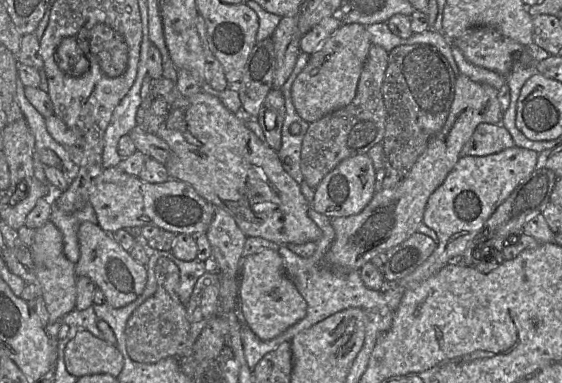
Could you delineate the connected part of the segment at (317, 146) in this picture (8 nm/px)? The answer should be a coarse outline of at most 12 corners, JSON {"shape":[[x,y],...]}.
{"shape":[[371,45],[353,101],[310,123],[301,171],[316,189],[384,139],[389,52]]}

